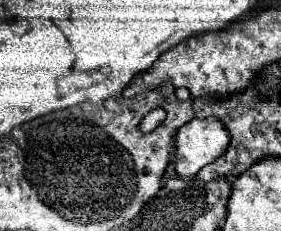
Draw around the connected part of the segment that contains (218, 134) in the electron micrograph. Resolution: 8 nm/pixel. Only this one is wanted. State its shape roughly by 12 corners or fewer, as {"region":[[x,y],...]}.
{"region":[[216,117],[192,119],[176,135],[176,171],[194,177],[230,145]]}

